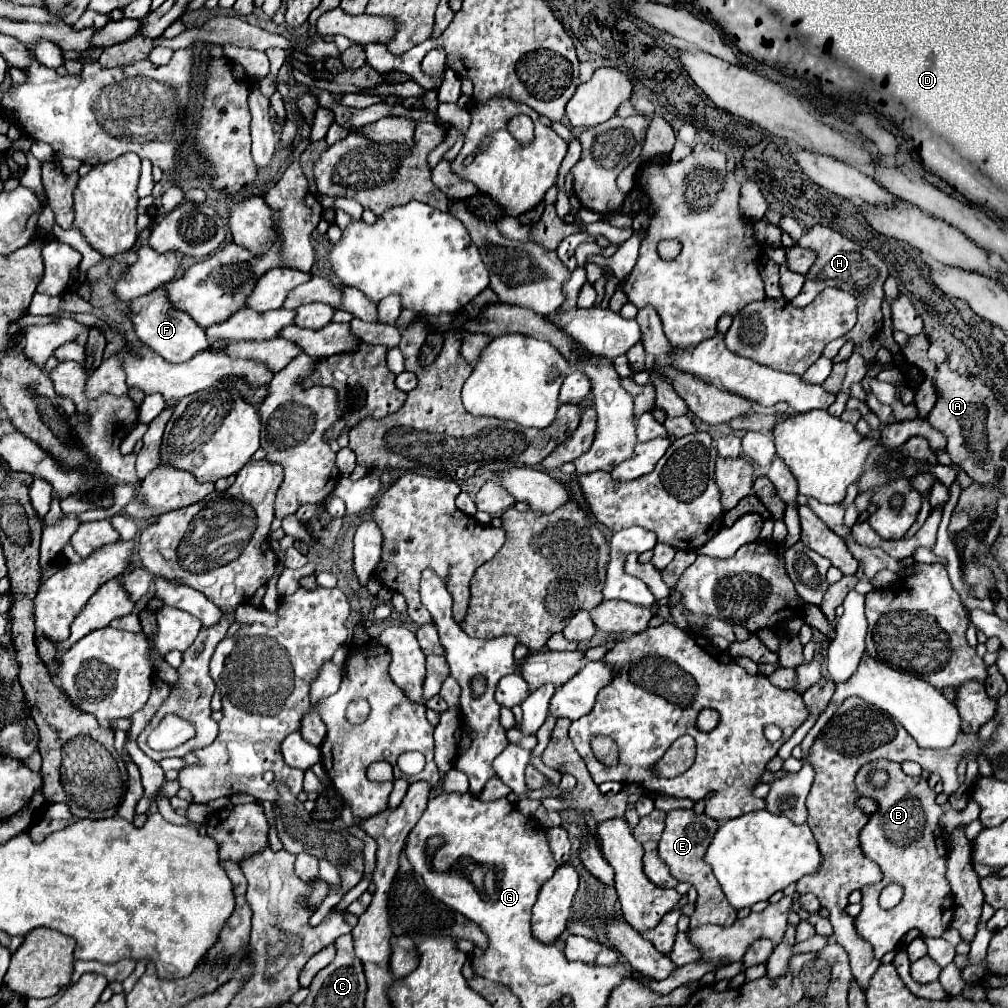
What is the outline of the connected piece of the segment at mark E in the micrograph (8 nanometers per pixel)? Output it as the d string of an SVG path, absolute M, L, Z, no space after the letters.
M677 809L667 813L665 821L665 831L659 841L659 857L669 865L671 875L679 881L689 881L695 885L699 897L695 903L695 913L691 915L691 927L703 925L703 923L713 923L721 927L729 927L737 919L737 911L731 909L729 901L723 897L721 899L721 887L717 879L711 873L711 867L705 865L703 853L707 849L707 841L711 841L711 833L717 829L717 821L709 819L707 815L697 815L693 809Z

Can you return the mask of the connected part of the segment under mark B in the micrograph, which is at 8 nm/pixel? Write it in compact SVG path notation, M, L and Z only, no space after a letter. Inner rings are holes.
M877 759L863 765L863 769L859 769L855 775L855 787L859 795L867 795L877 801L877 811L861 829L859 841L863 853L881 865L883 873L881 883L861 889L861 913L855 917L855 929L873 945L875 957L881 959L887 951L893 951L899 945L901 937L909 929L919 929L923 937L941 937L951 923L951 889L945 879L947 839L945 829L939 825L939 817L947 811L947 807L935 803L935 793L929 789L927 779L907 777L899 763L887 759ZM871 769L885 769L889 773L889 783L879 791L875 791L867 781L867 773ZM889 883L903 887L903 899L893 909L881 909L877 899L881 889Z

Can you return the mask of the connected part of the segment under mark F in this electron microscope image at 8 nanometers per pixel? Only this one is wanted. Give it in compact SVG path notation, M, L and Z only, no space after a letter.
M157 287L153 291L149 291L147 295L127 301L125 307L127 307L129 319L135 327L137 337L147 347L151 347L155 353L159 353L165 361L171 361L171 363L189 361L199 351L209 347L205 331L187 313L181 313L179 309L175 309L175 305L171 303L171 299L167 295L167 289L163 289L163 287Z

